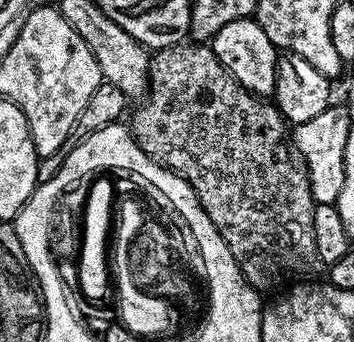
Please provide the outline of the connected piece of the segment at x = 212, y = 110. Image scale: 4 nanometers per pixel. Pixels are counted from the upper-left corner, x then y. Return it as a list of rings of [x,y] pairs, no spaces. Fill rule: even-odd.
[[[185,41],[176,43],[173,47],[159,48],[151,56],[148,65],[148,89],[137,103],[140,104],[133,109],[132,120],[130,120],[132,136],[138,141],[142,151],[149,155],[154,162],[161,163],[164,167],[169,167],[172,171],[178,172],[183,179],[190,181],[194,193],[198,193],[198,201],[202,201],[202,209],[206,209],[206,217],[210,217],[210,221],[214,221],[218,233],[222,233],[230,253],[234,253],[234,261],[240,266],[240,271],[244,274],[244,280],[249,285],[261,293],[267,293],[267,291],[272,290],[272,292],[275,292],[277,289],[307,276],[304,274],[312,266],[317,266],[318,260],[316,258],[316,250],[314,249],[314,209],[317,204],[312,200],[312,194],[310,193],[308,168],[294,154],[293,148],[290,146],[289,128],[286,126],[284,116],[276,108],[275,102],[259,95],[253,95],[252,92],[247,91],[224,68],[222,61],[218,61],[218,57],[212,52],[211,46],[195,41]]]

